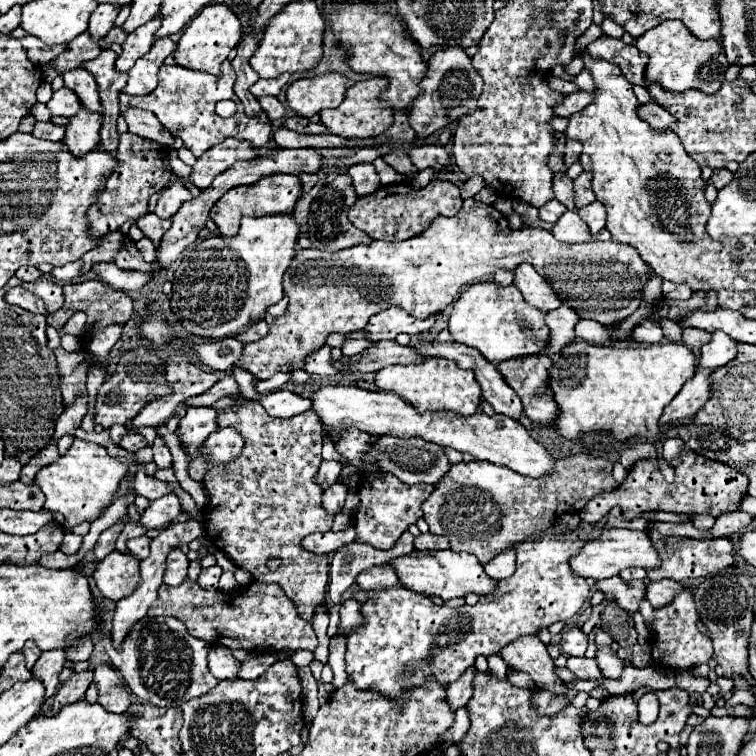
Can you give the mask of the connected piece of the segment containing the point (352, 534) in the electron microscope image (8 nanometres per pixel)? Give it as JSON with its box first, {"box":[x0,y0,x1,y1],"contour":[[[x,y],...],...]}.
{"box":[304,525,356,555],"contour":[[[350,525],[344,531],[328,531],[328,533],[308,535],[308,539],[304,539],[304,547],[308,547],[310,551],[328,555],[328,553],[338,551],[342,545],[350,545],[354,541],[356,541],[356,529],[354,529],[354,525]]]}

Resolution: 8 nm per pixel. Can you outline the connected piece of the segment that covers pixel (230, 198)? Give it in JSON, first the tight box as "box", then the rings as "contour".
{"box":[210,175,302,237],"contour":[[[268,175],[262,177],[260,181],[252,185],[238,185],[232,187],[224,197],[220,197],[218,203],[214,203],[210,217],[218,225],[220,233],[226,237],[234,237],[238,233],[238,221],[248,215],[248,217],[264,217],[264,215],[290,215],[294,211],[296,201],[302,195],[302,185],[296,175]]]}

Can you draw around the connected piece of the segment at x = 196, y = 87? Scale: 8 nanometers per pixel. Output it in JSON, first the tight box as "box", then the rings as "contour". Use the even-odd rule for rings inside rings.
{"box":[120,59,272,157],"contour":[[[228,59],[222,65],[220,77],[214,77],[204,71],[192,71],[192,69],[186,69],[180,65],[164,63],[158,71],[158,87],[150,95],[142,95],[142,97],[136,97],[136,95],[128,97],[126,93],[122,93],[120,95],[120,111],[126,109],[128,105],[136,105],[140,109],[152,111],[174,137],[180,135],[180,139],[194,153],[194,157],[200,157],[206,149],[214,147],[216,143],[224,141],[226,137],[246,139],[256,147],[264,147],[272,137],[272,121],[268,119],[266,111],[260,111],[260,115],[256,115],[256,117],[248,117],[244,113],[242,103],[234,93],[234,81],[236,81],[236,73]],[[222,99],[232,99],[238,105],[238,111],[230,119],[222,119],[214,111],[216,103]]]}

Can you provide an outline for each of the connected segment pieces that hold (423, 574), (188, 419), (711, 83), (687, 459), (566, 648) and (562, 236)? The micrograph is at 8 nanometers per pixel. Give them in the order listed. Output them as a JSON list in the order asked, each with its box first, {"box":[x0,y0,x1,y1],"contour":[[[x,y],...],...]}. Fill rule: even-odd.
[{"box":[390,551,498,601],"contour":[[[412,551],[410,555],[398,557],[390,561],[392,567],[400,573],[400,583],[406,589],[414,589],[422,595],[438,595],[444,601],[454,597],[466,597],[468,593],[476,593],[478,597],[486,597],[498,589],[498,581],[488,577],[482,563],[468,553],[454,553],[454,551]]]},{"box":[180,407,218,455],"contour":[[[188,407],[186,415],[180,419],[180,439],[186,445],[190,455],[196,455],[196,449],[204,439],[218,429],[218,411],[214,407]]]},{"box":[636,21,730,93],"contour":[[[662,21],[660,25],[642,33],[636,39],[636,47],[650,57],[650,61],[646,65],[644,81],[648,85],[660,85],[664,91],[670,91],[670,93],[684,93],[688,89],[698,89],[702,93],[714,93],[716,89],[722,87],[724,73],[730,65],[726,61],[722,47],[714,39],[710,39],[710,41],[696,39],[684,27],[682,21]],[[710,61],[712,61],[712,65],[706,65]]]},{"box":[580,447,748,523],"contour":[[[684,447],[682,455],[678,459],[672,459],[670,465],[676,467],[676,481],[672,483],[668,483],[662,477],[656,459],[638,461],[630,469],[626,481],[620,487],[616,487],[614,491],[604,491],[588,501],[588,505],[580,511],[582,521],[598,523],[616,505],[622,509],[624,519],[636,519],[642,517],[642,513],[650,513],[650,511],[668,511],[668,513],[686,513],[686,515],[710,513],[718,517],[726,511],[734,511],[748,487],[746,475],[720,461],[712,461],[702,455],[696,455],[688,447]]]},{"box":[560,627,588,657],"contour":[[[574,627],[572,631],[566,631],[562,635],[562,641],[560,641],[562,655],[582,657],[586,653],[586,647],[588,647],[588,637],[578,627]]]},{"box":[552,211,592,243],"contour":[[[566,211],[556,225],[552,227],[552,233],[558,241],[564,243],[586,243],[592,241],[592,233],[588,229],[588,225],[576,215],[576,211]]]}]

